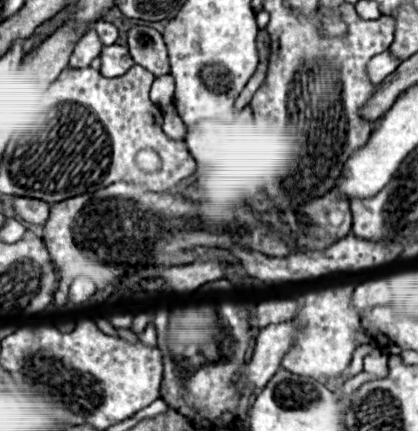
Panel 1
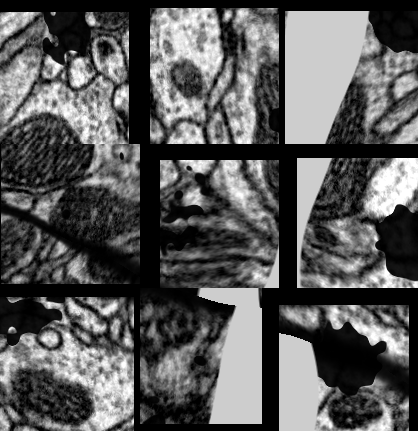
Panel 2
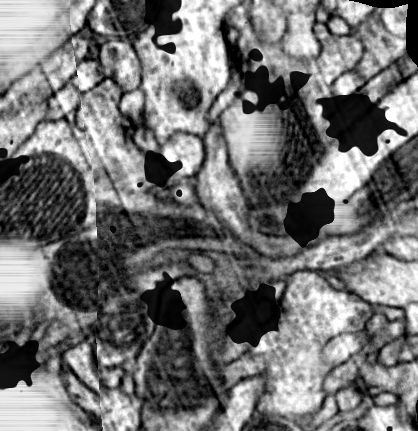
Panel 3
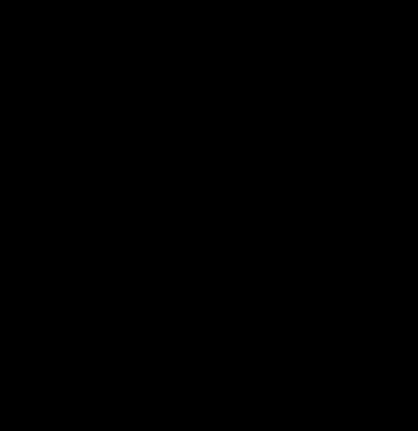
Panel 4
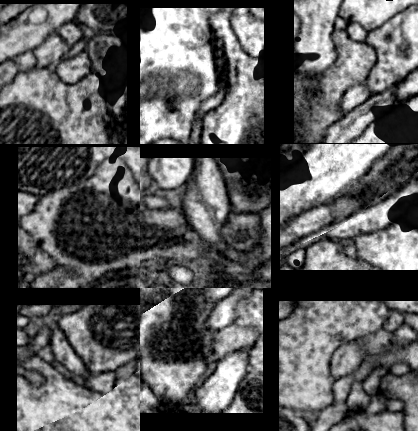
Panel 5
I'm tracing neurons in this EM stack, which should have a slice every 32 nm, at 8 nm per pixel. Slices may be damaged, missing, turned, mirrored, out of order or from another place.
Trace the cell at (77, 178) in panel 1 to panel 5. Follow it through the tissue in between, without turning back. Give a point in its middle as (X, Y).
(25, 139)

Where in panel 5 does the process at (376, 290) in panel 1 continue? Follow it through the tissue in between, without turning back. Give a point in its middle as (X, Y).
(349, 358)

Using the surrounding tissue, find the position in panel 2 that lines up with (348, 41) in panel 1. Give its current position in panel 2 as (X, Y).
(380, 60)

